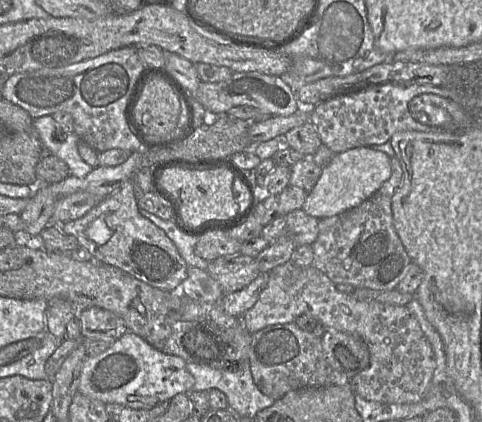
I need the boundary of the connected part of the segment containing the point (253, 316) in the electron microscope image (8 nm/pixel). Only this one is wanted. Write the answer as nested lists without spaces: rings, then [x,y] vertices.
[[[314,266],[305,267],[294,284],[287,284],[279,276],[270,276],[266,288],[255,305],[241,317],[246,330],[253,334],[275,324],[293,323],[297,317],[307,315],[320,321],[327,330],[346,332],[360,337],[370,352],[369,366],[350,379],[353,392],[365,400],[383,404],[408,404],[419,402],[425,395],[436,368],[433,348],[423,333],[416,317],[406,306],[392,305],[375,300],[358,300],[341,292],[335,284]]]

